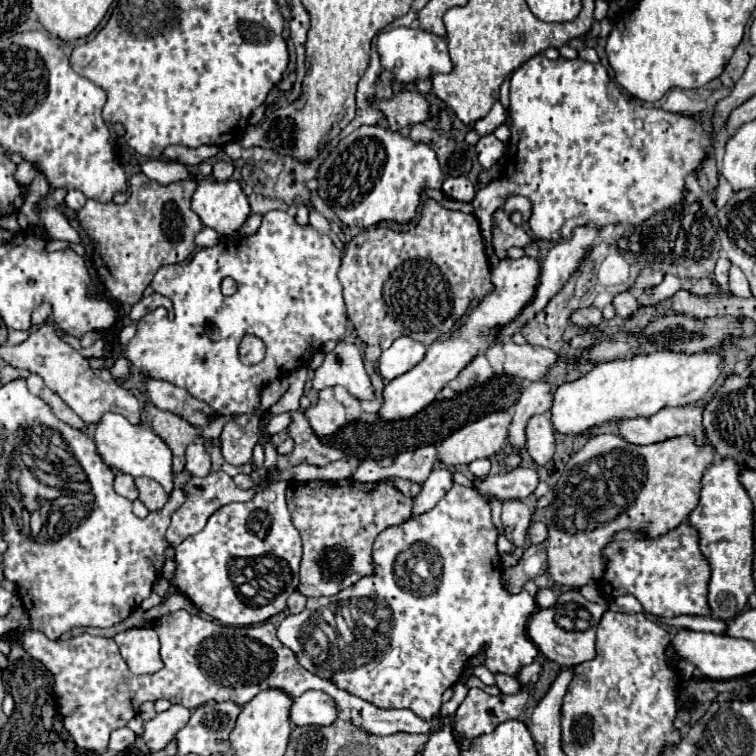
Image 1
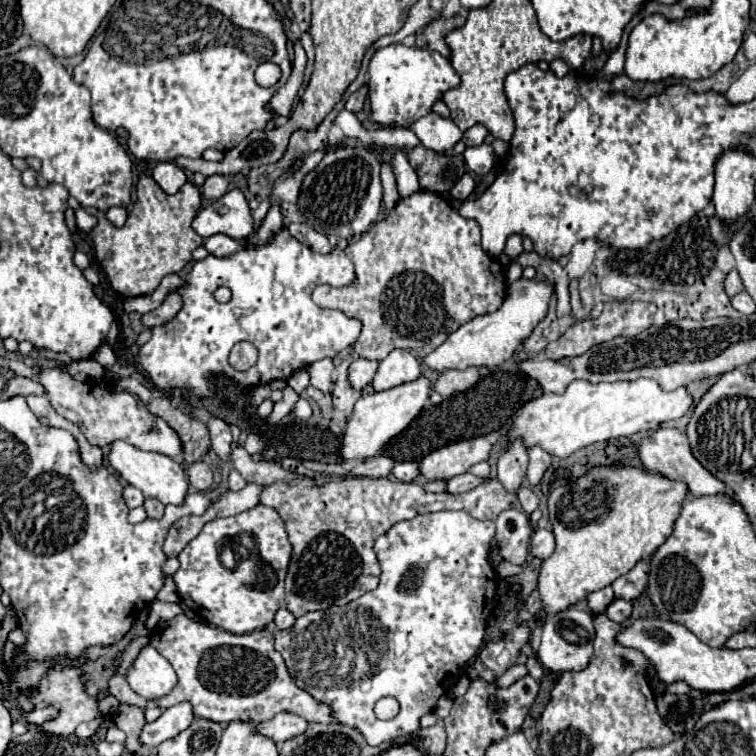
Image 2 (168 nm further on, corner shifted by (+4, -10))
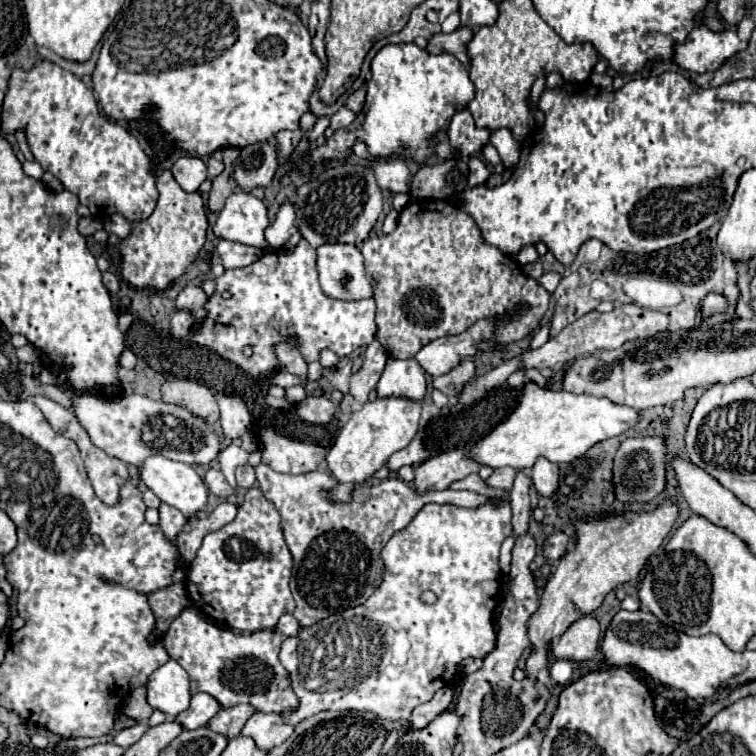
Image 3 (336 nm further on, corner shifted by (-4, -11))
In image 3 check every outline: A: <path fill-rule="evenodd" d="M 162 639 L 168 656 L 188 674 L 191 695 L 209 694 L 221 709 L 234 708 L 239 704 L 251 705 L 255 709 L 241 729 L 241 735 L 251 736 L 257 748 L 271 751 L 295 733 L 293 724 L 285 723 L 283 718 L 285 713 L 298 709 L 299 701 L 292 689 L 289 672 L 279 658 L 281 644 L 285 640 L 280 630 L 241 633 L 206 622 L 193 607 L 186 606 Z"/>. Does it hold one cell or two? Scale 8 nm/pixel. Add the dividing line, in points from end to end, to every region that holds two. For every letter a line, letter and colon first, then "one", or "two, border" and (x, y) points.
A: two, border (255, 712), (272, 712), (282, 715)

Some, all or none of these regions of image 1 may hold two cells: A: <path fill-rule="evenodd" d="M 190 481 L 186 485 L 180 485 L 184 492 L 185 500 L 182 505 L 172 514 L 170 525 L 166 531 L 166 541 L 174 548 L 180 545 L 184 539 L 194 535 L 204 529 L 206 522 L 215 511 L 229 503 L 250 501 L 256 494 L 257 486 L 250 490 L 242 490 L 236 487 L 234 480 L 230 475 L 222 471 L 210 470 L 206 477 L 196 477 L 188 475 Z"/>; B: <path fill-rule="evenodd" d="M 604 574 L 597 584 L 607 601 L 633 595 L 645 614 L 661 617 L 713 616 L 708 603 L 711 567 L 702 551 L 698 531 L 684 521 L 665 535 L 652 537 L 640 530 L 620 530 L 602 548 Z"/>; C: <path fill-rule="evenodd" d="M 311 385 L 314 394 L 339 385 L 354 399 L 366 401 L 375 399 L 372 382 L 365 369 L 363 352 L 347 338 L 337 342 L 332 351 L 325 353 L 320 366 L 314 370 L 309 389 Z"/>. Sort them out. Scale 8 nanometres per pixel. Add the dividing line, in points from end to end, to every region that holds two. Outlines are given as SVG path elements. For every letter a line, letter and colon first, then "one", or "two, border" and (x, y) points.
A: one
B: one
C: one

